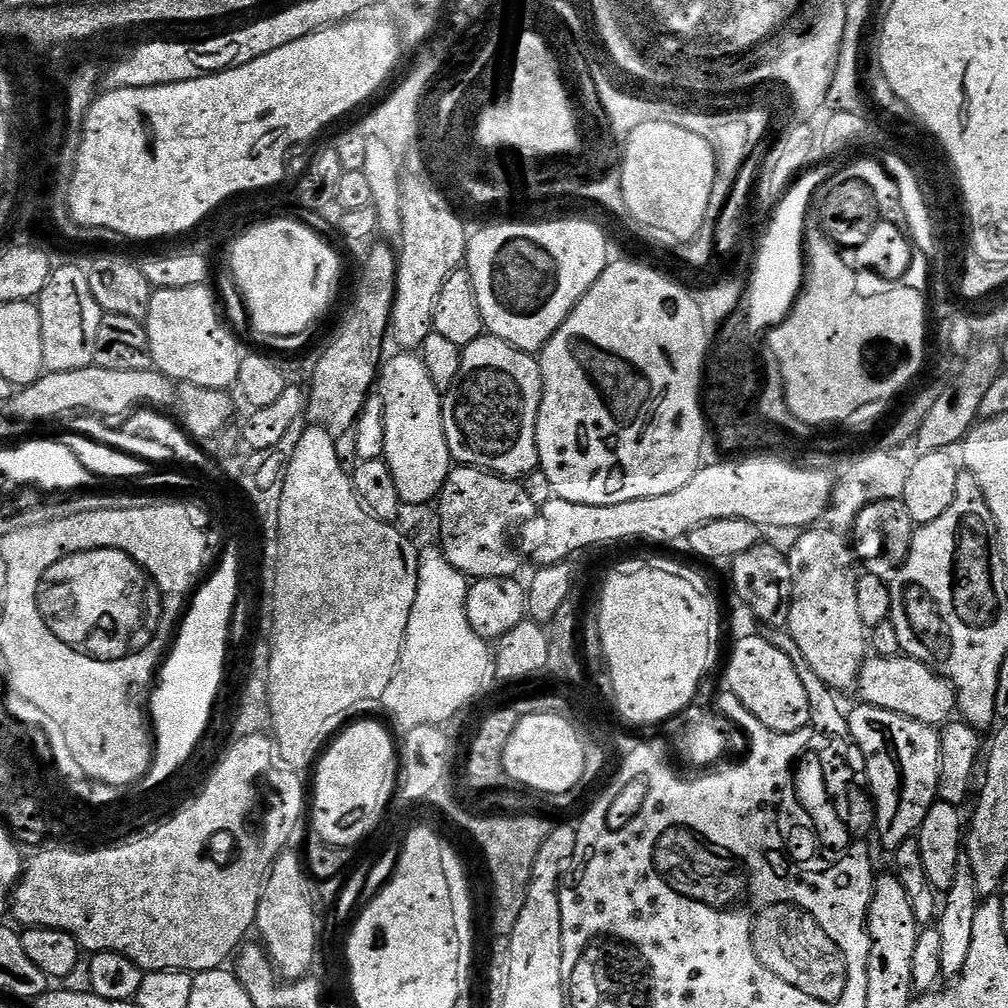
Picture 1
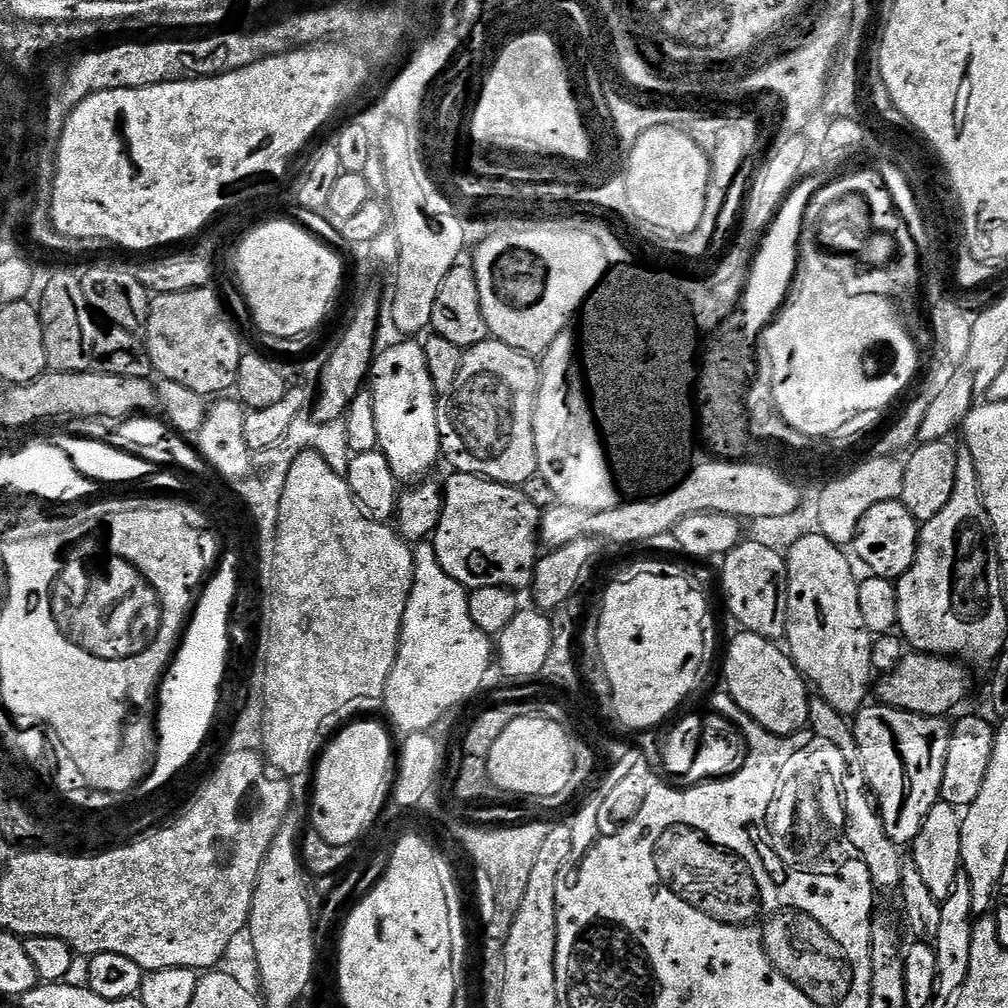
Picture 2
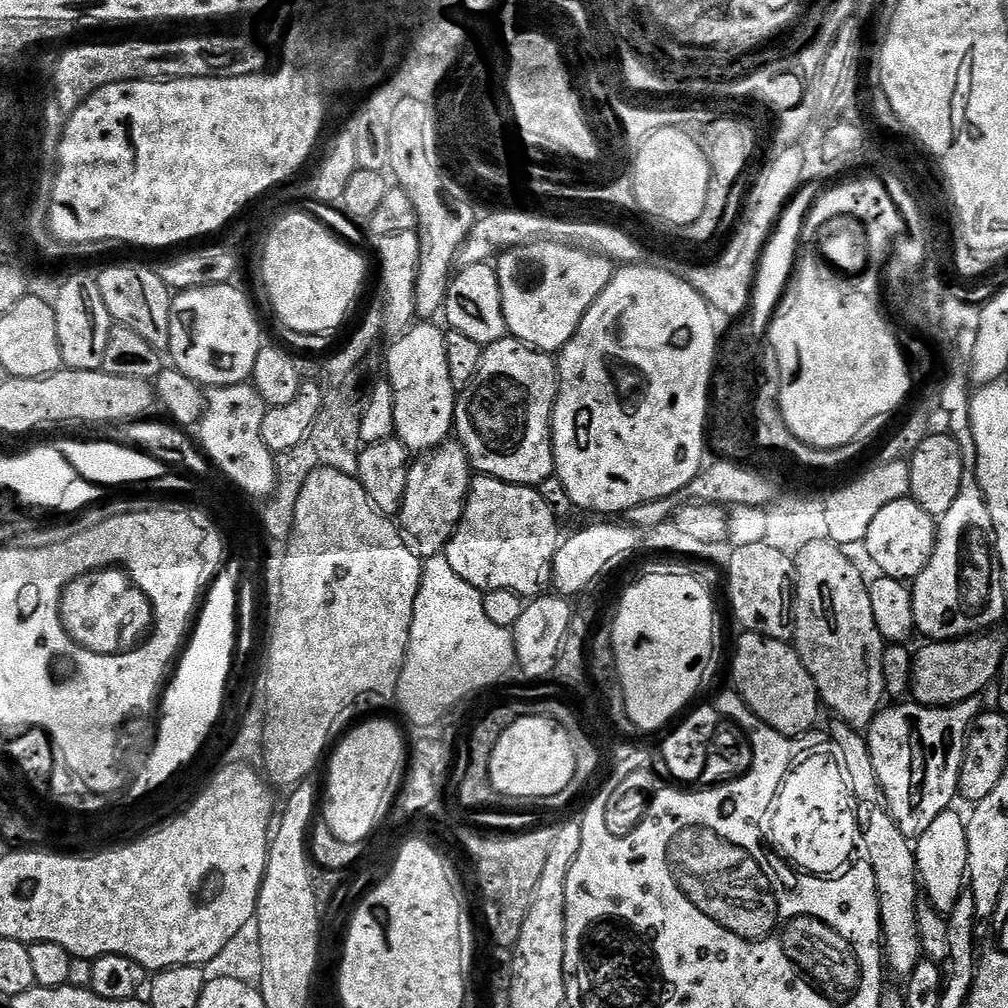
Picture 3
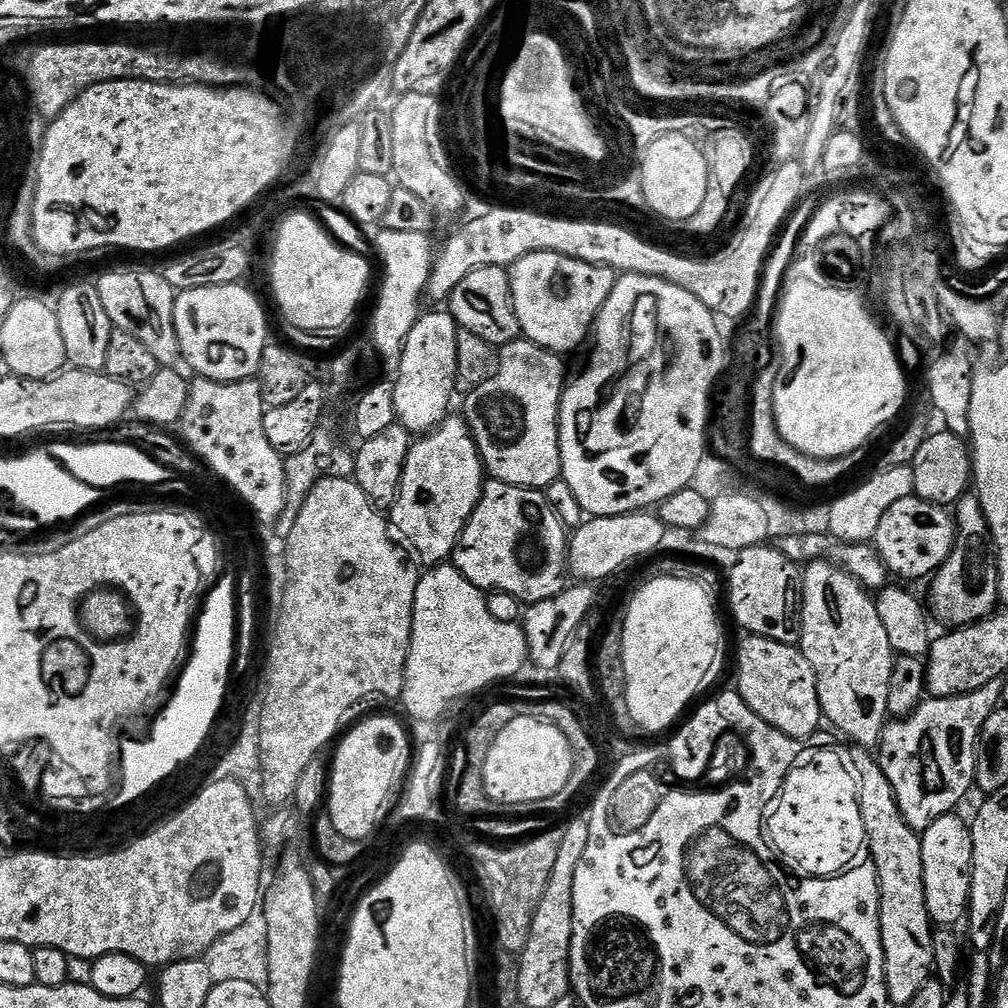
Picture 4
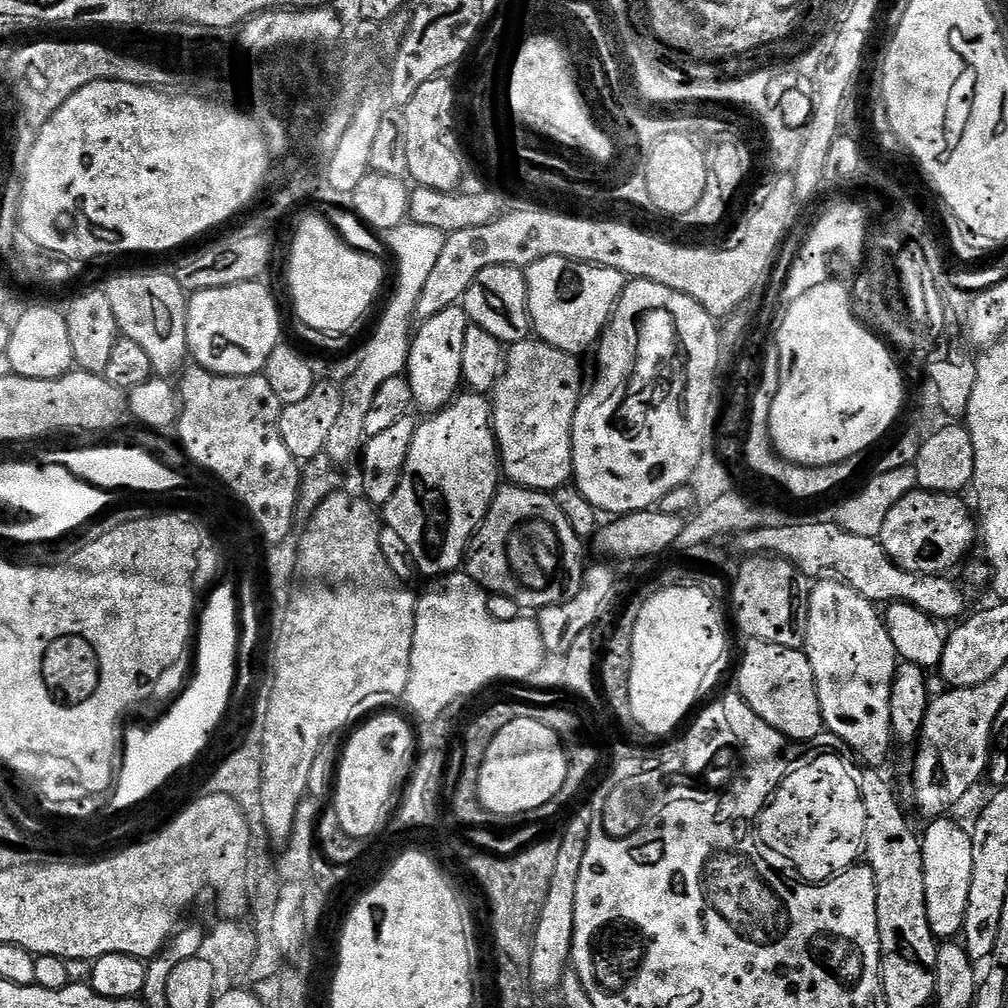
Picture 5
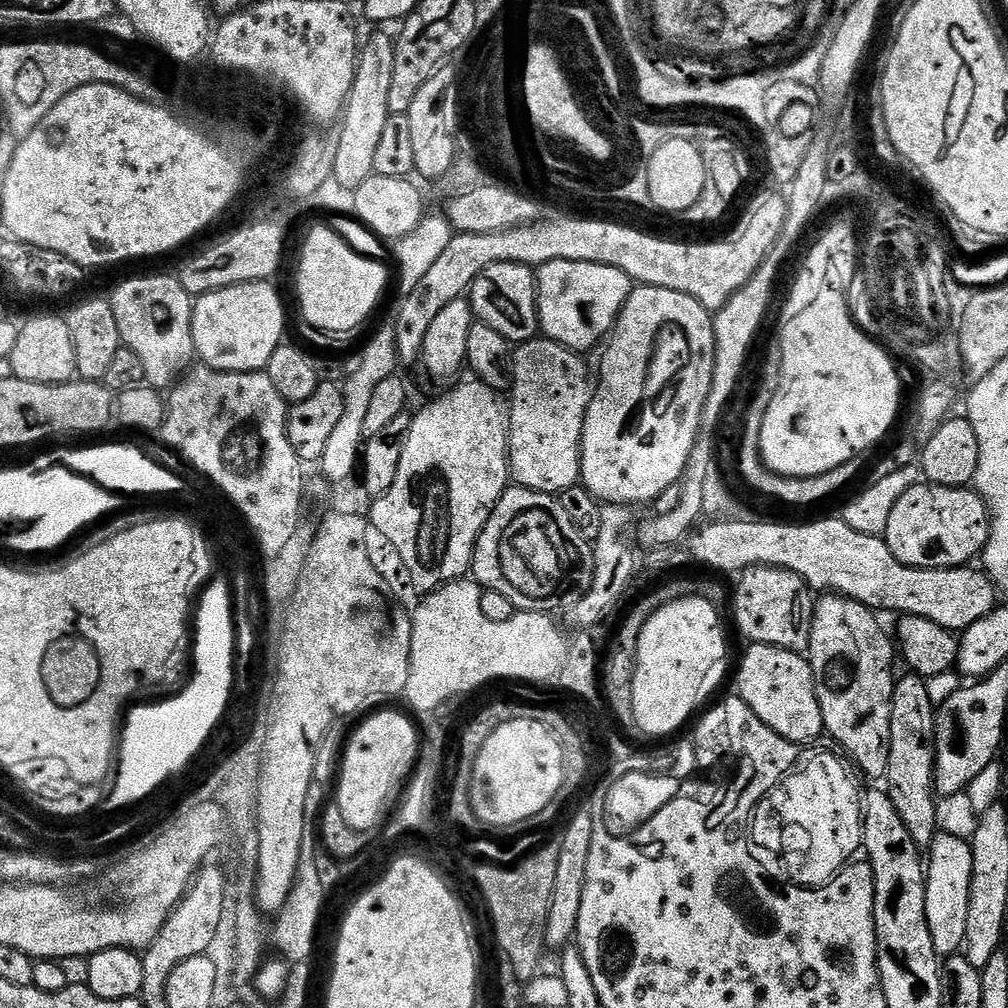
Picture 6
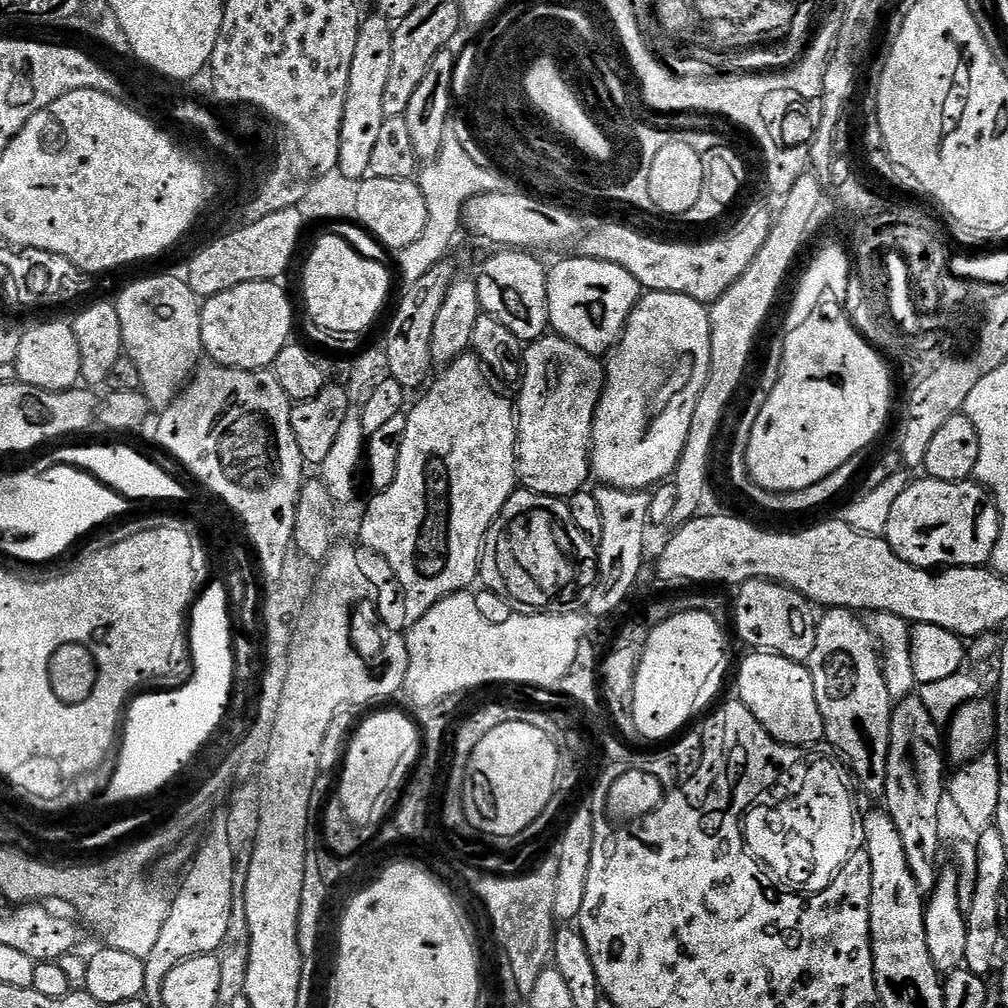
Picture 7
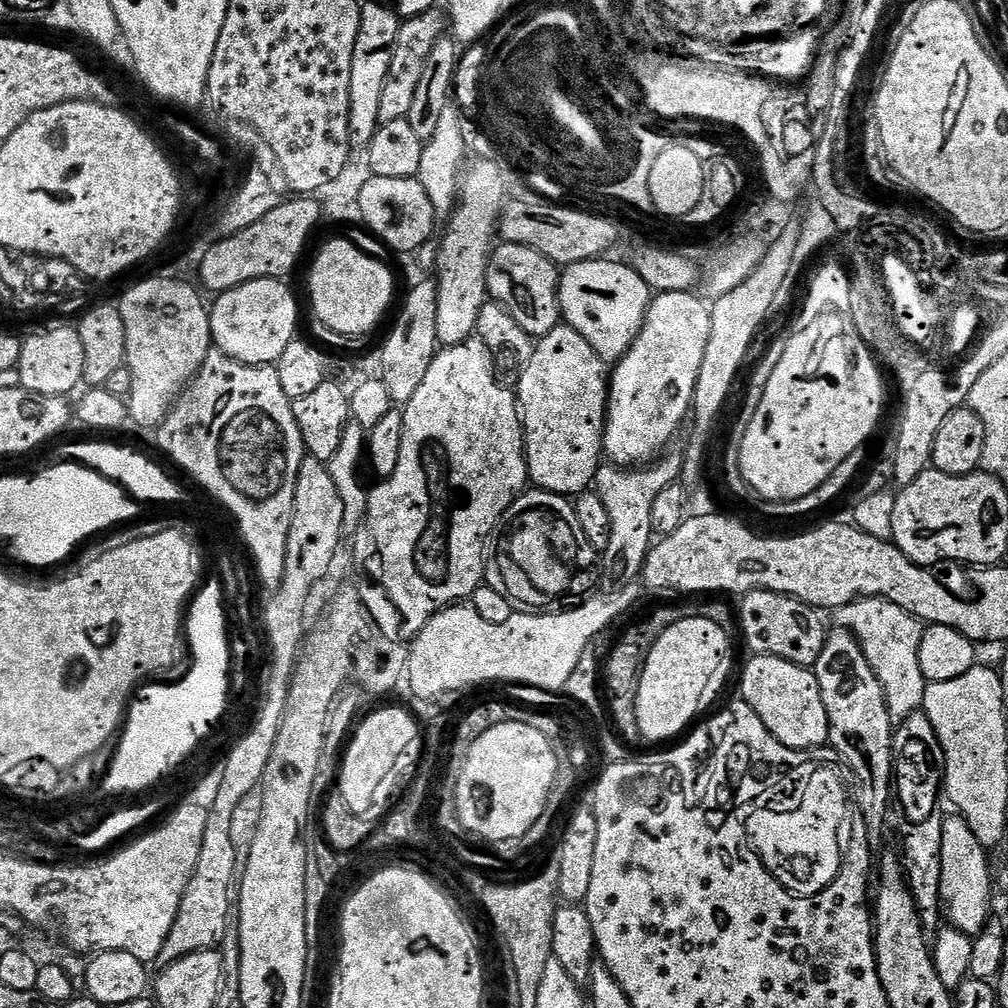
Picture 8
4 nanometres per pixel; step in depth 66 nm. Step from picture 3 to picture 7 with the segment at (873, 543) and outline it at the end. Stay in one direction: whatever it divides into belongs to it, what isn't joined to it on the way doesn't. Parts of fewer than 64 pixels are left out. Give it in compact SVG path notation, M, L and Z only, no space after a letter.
M972 478L958 482L923 479L913 479L891 507L883 537L894 554L929 570L987 565L1000 533L1000 511L991 492Z

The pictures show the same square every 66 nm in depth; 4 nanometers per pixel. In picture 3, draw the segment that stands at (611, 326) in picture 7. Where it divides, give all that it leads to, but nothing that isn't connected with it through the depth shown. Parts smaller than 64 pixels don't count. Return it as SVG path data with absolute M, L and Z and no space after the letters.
M536 238L504 249L495 257L502 314L509 333L539 352L559 353L574 338L586 310L612 280L613 261L559 240Z

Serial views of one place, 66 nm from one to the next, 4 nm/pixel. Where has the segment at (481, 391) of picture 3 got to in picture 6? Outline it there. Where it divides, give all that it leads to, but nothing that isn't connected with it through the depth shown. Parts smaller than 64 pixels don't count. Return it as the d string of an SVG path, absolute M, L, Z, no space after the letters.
M533 338L527 342L521 343L514 352L514 379L510 389L512 396L512 408L507 409L508 417L508 471L511 479L521 488L529 488L535 492L547 492L549 494L559 494L570 486L581 483L580 478L580 443L582 442L582 426L586 418L586 410L592 401L594 391L594 376L588 373L588 368L584 365L585 357L579 352L562 346L558 342L547 338Z

